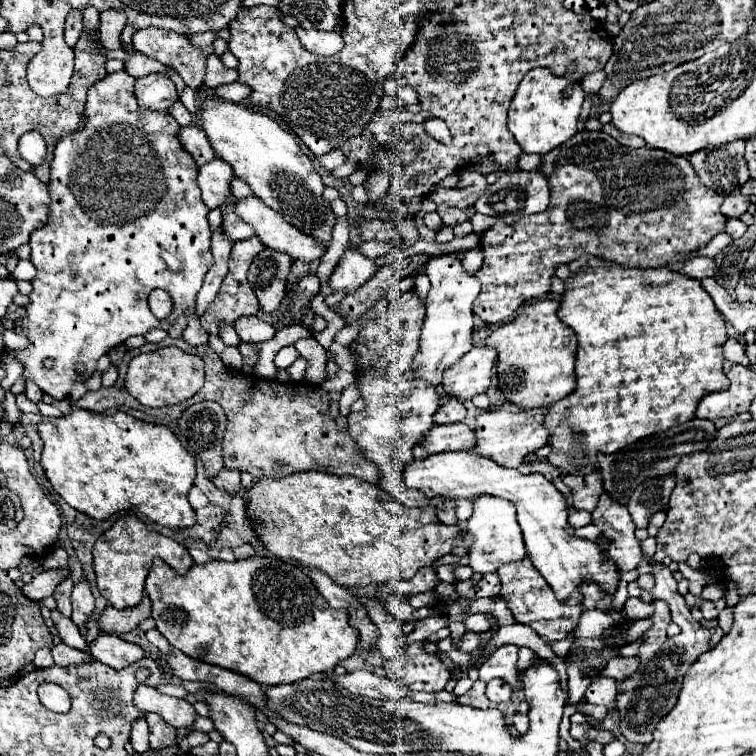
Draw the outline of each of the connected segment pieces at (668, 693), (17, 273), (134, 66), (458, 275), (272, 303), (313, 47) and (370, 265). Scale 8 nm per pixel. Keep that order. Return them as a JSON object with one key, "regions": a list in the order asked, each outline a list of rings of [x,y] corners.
{"regions":[[[[650,560],[652,564],[652,574],[656,578],[656,584],[652,588],[652,596],[658,600],[664,600],[670,604],[672,610],[672,622],[680,626],[680,634],[674,638],[668,638],[662,650],[644,666],[640,668],[634,676],[630,676],[626,682],[618,684],[618,698],[616,698],[616,710],[620,714],[620,732],[628,742],[634,744],[650,744],[652,742],[652,732],[654,726],[658,724],[660,718],[664,718],[678,702],[678,694],[682,688],[682,678],[686,670],[698,660],[700,654],[710,650],[708,640],[710,640],[710,630],[702,628],[690,614],[690,608],[684,602],[684,596],[678,592],[678,582],[674,580],[672,572],[662,566],[656,560]]],[[[20,260],[18,266],[16,266],[16,270],[12,272],[14,280],[28,280],[30,282],[34,276],[36,276],[36,268],[32,266],[30,260]]],[[[126,50],[126,52],[128,52],[128,60],[124,62],[124,70],[130,76],[139,78],[153,72],[166,72],[164,66],[158,60],[150,58],[150,56],[144,56],[140,52],[130,52],[130,50]]],[[[432,256],[426,262],[426,276],[432,288],[426,296],[426,320],[420,336],[420,352],[416,354],[416,374],[436,386],[440,400],[446,402],[448,396],[442,390],[442,374],[454,362],[458,362],[466,352],[472,350],[472,302],[480,294],[480,282],[474,274],[468,274],[462,260],[456,256]]],[[[274,278],[270,286],[258,286],[258,302],[262,314],[272,314],[282,306],[282,300],[286,296],[286,284],[288,278]]],[[[296,28],[296,34],[302,42],[302,46],[308,52],[320,54],[320,56],[332,56],[342,50],[342,36],[336,32],[322,32],[322,30],[304,30]]],[[[348,246],[348,250],[344,252],[342,260],[338,262],[336,270],[330,276],[330,288],[332,292],[352,294],[366,280],[370,280],[374,272],[376,272],[376,262],[372,258],[362,256],[356,246]]]]}

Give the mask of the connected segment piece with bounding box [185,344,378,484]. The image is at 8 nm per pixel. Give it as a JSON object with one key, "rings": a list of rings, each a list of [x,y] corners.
{"rings":[[[187,344],[186,351],[196,354],[204,360],[205,382],[202,390],[188,400],[188,406],[194,402],[202,400],[214,400],[224,408],[226,414],[226,430],[224,430],[224,440],[222,440],[222,458],[224,466],[228,470],[238,470],[238,472],[248,472],[254,478],[284,478],[294,472],[308,472],[308,470],[318,470],[326,474],[338,474],[338,476],[356,476],[360,480],[378,482],[378,468],[370,464],[354,440],[350,438],[348,432],[338,432],[336,420],[328,414],[330,406],[330,396],[326,390],[322,390],[316,384],[308,382],[280,382],[280,380],[266,380],[256,374],[244,374],[240,370],[232,370],[222,364],[220,356],[210,348],[210,346],[198,346],[190,348]]]}

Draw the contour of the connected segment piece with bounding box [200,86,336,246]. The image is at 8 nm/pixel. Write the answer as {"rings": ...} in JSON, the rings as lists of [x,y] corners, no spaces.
{"rings":[[[202,86],[200,90],[206,92],[200,106],[200,126],[216,156],[232,166],[234,174],[250,186],[258,200],[280,212],[292,226],[312,234],[328,246],[336,216],[332,206],[322,198],[322,178],[316,174],[310,158],[300,150],[294,136],[282,130],[274,118],[260,110],[218,98],[214,88]]]}

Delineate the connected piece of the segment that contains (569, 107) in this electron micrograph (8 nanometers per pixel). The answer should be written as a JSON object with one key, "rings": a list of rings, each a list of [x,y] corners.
{"rings":[[[536,68],[526,76],[510,104],[508,128],[526,154],[546,154],[578,132],[584,90],[580,84],[570,84],[564,76],[554,76],[548,68]]]}

